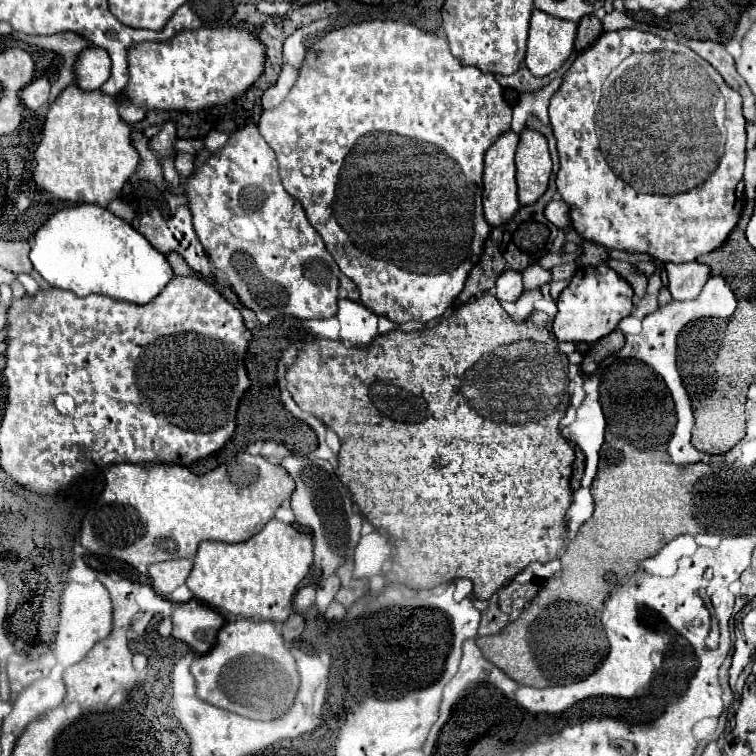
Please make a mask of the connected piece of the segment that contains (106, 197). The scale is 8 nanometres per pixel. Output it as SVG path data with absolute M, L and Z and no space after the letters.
M69 84L51 104L43 126L43 138L39 142L39 148L35 150L35 160L37 160L37 168L33 172L33 180L39 188L71 204L91 202L101 206L107 206L111 200L119 196L123 184L137 170L139 164L137 152L131 146L131 126L125 124L125 120L121 120L115 98L103 94L101 90L81 92L77 84Z

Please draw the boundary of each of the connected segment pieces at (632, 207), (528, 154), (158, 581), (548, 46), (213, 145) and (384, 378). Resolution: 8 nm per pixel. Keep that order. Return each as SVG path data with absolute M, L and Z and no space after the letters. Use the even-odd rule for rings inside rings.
M615 30L605 32L591 44L567 70L561 88L555 92L549 104L551 128L557 138L557 152L561 168L557 172L557 190L571 208L571 224L577 234L589 242L601 244L609 250L647 252L663 264L693 262L697 256L709 254L719 248L729 232L735 228L741 208L745 204L743 194L743 162L745 162L745 118L741 114L741 96L725 84L715 68L701 60L691 48L663 40L639 30ZM635 52L677 52L695 60L709 78L717 84L721 98L715 104L715 124L725 138L723 156L713 174L699 186L679 194L647 194L637 192L623 178L619 178L607 164L601 152L601 138L597 132L597 108L603 96L603 84L607 76Z
M531 128L519 132L519 146L515 152L517 166L517 186L519 186L519 202L533 204L543 196L549 186L551 176L551 156L547 138Z
M167 560L149 566L155 592L159 596L169 596L177 586L185 584L191 568L193 568L193 560Z
M533 10L525 64L533 76L547 76L563 66L575 44L577 24Z
M209 132L209 136L205 138L205 148L209 152L217 152L225 146L227 138L229 138L229 132Z
M477 296L471 298L465 306L461 306L449 320L441 320L429 330L421 332L389 332L381 334L373 340L373 344L365 348L345 348L343 342L333 342L327 338L315 338L307 342L299 358L287 370L287 390L291 392L293 400L299 404L303 412L309 412L323 420L327 428L331 428L341 440L339 452L339 480L351 490L355 504L359 506L361 514L379 530L387 532L393 538L395 558L393 568L389 570L389 580L403 584L411 590L431 590L439 584L449 584L457 578L471 578L473 594L479 600L489 600L495 592L499 592L507 580L521 574L529 564L539 562L545 564L555 560L561 548L567 542L567 520L565 514L573 502L573 488L571 488L571 466L575 460L573 446L561 436L559 420L563 416L537 416L537 420L521 420L521 424L497 424L497 420L485 420L477 408L469 408L469 400L461 396L461 384L465 384L465 372L473 372L477 368L477 360L481 356L497 356L497 352L505 352L505 348L513 346L513 340L537 340L537 344L547 344L547 340L557 340L547 330L547 314L533 312L525 322L513 322L511 316L501 308L495 296Z

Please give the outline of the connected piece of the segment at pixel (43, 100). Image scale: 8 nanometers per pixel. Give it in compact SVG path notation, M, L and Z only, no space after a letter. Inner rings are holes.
M35 78L29 86L21 90L21 100L29 110L39 110L49 102L51 82L47 78Z

